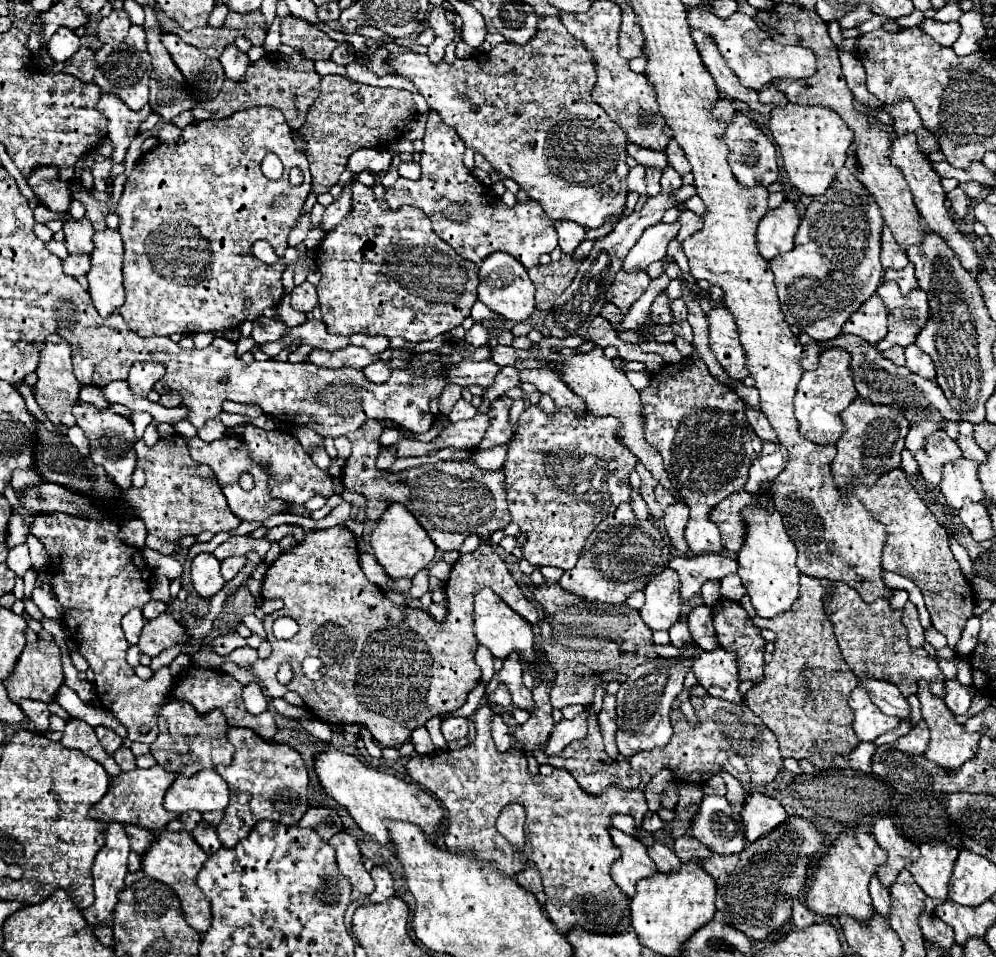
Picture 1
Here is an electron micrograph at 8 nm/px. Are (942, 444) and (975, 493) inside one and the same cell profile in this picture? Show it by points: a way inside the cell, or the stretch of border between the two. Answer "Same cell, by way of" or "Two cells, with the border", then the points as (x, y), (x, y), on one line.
Two cells, with the border (937, 487), (942, 482), (942, 471), (944, 471), (944, 467), (949, 462), (957, 461), (959, 460), (959, 458), (963, 457)

